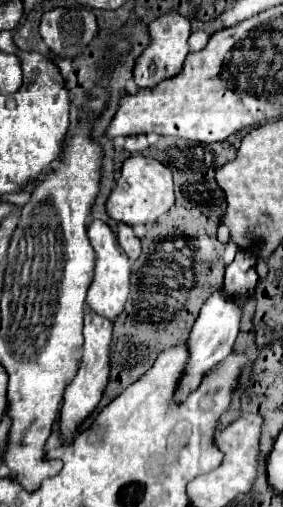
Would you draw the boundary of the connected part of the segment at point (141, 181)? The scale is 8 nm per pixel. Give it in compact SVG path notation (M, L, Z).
M134 154L126 158L126 162L122 164L120 178L116 180L116 186L112 188L110 198L106 202L108 216L116 222L136 226L136 224L154 222L158 216L166 214L172 206L174 206L174 188L172 188L170 170L158 160L142 154Z

